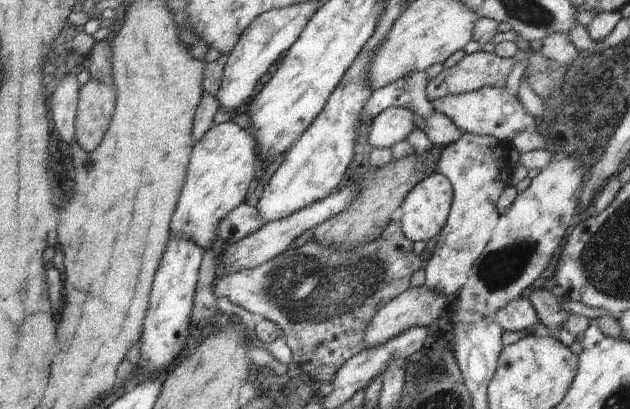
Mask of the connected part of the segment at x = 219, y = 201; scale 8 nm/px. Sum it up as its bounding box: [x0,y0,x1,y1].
[168,121,257,249]

